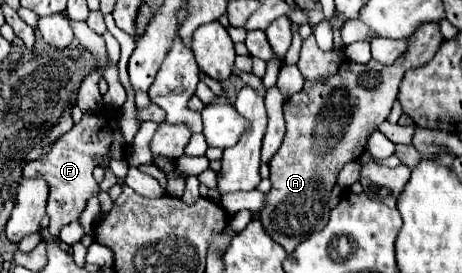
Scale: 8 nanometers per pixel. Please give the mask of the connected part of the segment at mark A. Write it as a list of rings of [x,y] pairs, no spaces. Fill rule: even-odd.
[[[426,22],[408,38],[406,52],[392,66],[384,66],[376,60],[368,64],[346,60],[346,66],[342,66],[334,78],[326,78],[326,82],[306,82],[304,90],[290,96],[284,104],[286,136],[280,150],[270,160],[272,190],[266,194],[266,206],[258,214],[258,220],[286,252],[292,252],[302,238],[326,226],[330,214],[328,198],[338,172],[344,164],[364,154],[368,136],[376,130],[378,122],[388,118],[404,72],[424,66],[442,42],[440,24]],[[360,82],[380,84],[362,86]]]

